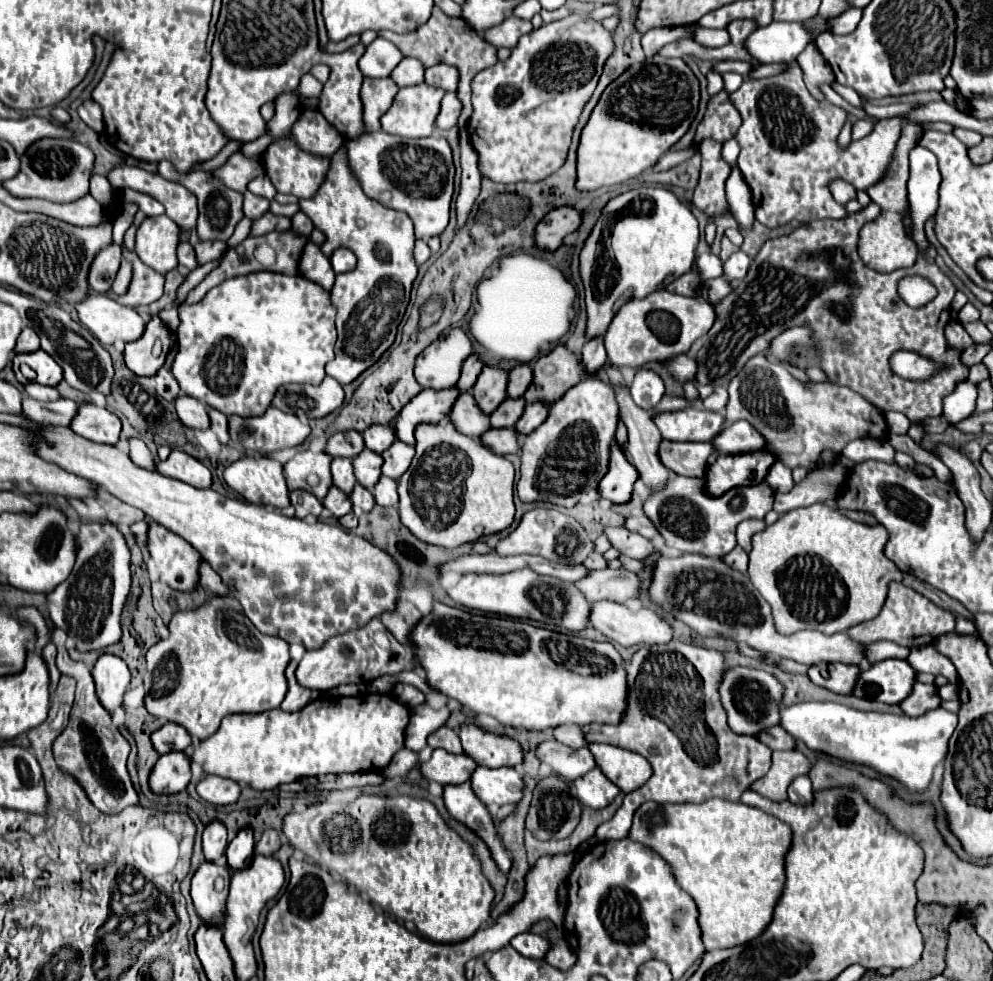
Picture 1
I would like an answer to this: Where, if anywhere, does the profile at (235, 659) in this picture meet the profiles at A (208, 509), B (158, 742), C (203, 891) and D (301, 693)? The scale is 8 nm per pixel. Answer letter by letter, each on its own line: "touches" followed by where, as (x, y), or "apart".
A: touches (253, 622)
B: touches (180, 725)
C: apart
D: touches (286, 683)

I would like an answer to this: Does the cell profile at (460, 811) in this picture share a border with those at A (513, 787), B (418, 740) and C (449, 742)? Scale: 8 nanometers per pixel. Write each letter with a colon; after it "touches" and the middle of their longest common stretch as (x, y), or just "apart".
A: touches (476, 794)
B: apart
C: apart

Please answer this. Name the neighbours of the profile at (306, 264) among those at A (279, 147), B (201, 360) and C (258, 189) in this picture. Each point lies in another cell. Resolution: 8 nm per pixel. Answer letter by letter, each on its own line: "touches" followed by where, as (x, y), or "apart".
A: apart
B: touches (313, 282)
C: apart

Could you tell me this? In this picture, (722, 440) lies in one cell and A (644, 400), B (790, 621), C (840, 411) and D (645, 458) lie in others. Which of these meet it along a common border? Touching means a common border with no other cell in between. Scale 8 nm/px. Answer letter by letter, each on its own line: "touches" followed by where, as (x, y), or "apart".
A: apart
B: apart
C: touches (753, 426)
D: apart

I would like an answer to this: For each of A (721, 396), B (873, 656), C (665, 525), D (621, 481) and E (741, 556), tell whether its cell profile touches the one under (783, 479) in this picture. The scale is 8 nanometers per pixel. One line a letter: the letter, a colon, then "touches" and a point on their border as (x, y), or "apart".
A: apart
B: apart
C: touches (770, 486)
D: apart
E: apart

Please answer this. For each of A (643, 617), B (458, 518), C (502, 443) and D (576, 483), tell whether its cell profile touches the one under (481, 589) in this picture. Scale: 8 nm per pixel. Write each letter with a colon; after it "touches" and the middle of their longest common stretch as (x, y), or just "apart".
A: touches (588, 614)
B: apart
C: apart
D: apart

